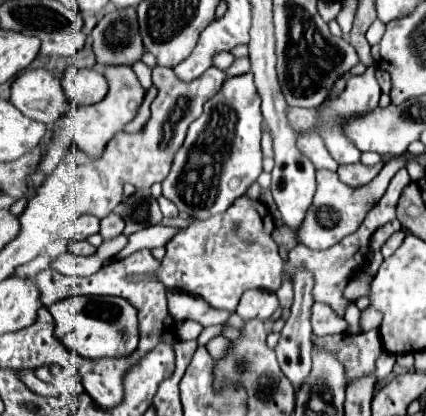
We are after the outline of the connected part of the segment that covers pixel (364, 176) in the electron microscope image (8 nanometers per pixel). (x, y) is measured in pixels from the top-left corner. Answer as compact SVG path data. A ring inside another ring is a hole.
M388 154L388 156L382 158L382 162L376 164L376 166L364 166L362 162L340 166L340 168L338 168L338 176L340 176L340 180L342 180L344 184L348 184L348 186L364 186L364 184L368 184L374 176L378 176L382 164L390 162L392 158L396 158L396 156Z

